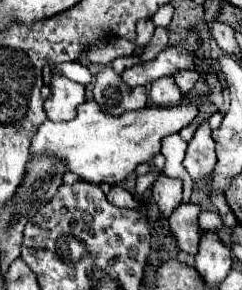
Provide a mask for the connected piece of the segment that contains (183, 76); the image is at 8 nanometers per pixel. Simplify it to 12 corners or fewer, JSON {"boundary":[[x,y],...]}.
{"boundary":[[178,71],[174,81],[188,93],[200,77],[198,71]]}

